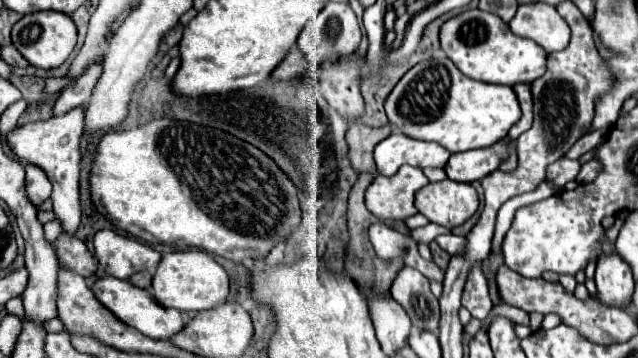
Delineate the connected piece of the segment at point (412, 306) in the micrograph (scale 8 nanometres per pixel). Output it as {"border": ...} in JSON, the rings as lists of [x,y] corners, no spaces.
{"border":[[[404,266],[396,276],[396,282],[392,282],[390,294],[406,310],[414,328],[438,334],[440,328],[438,298],[430,292],[430,284],[424,274]]]}

